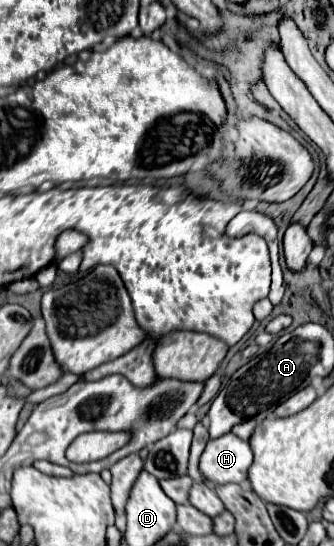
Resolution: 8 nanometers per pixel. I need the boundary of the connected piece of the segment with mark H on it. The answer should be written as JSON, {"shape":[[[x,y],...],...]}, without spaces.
{"shape":[[[227,433],[219,439],[211,439],[201,455],[201,463],[199,463],[199,471],[201,475],[211,481],[211,483],[247,483],[247,471],[253,463],[253,451],[251,445],[243,439],[239,439],[233,433]]]}

